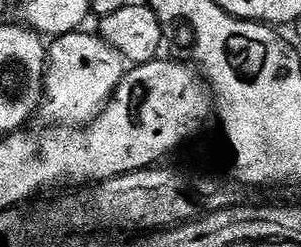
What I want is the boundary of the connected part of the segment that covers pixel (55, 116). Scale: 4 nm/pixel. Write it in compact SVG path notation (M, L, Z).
M79 30L53 37L46 53L40 116L50 126L77 128L92 123L112 98L128 71L128 62L107 40L93 31Z

